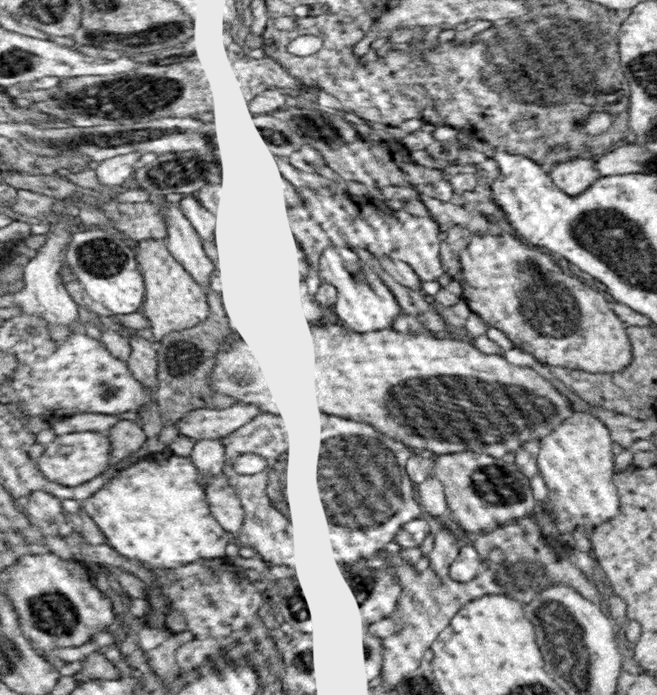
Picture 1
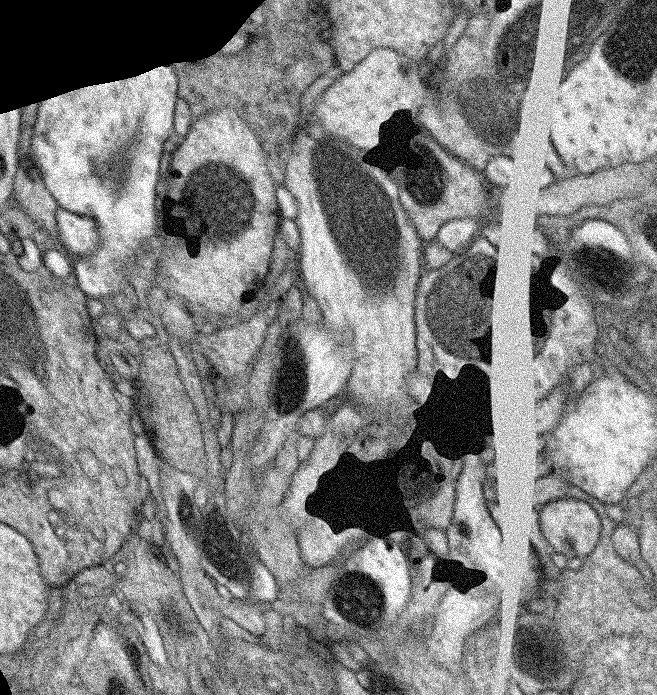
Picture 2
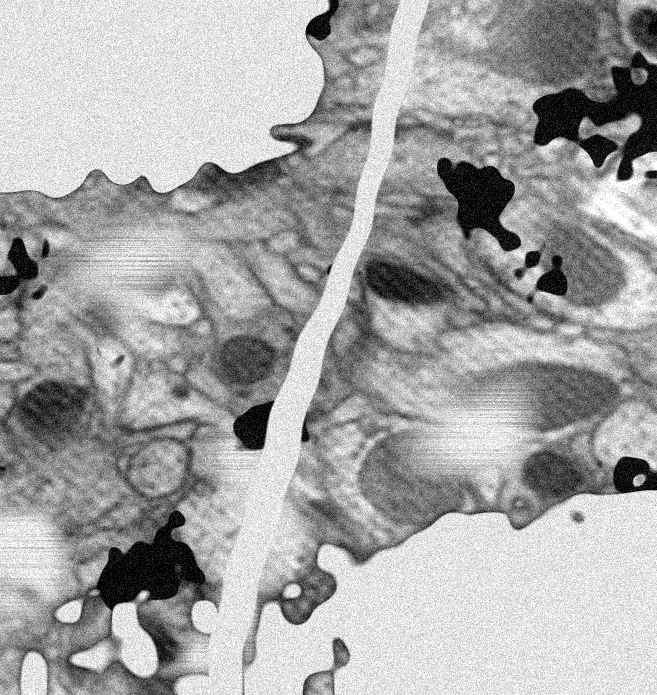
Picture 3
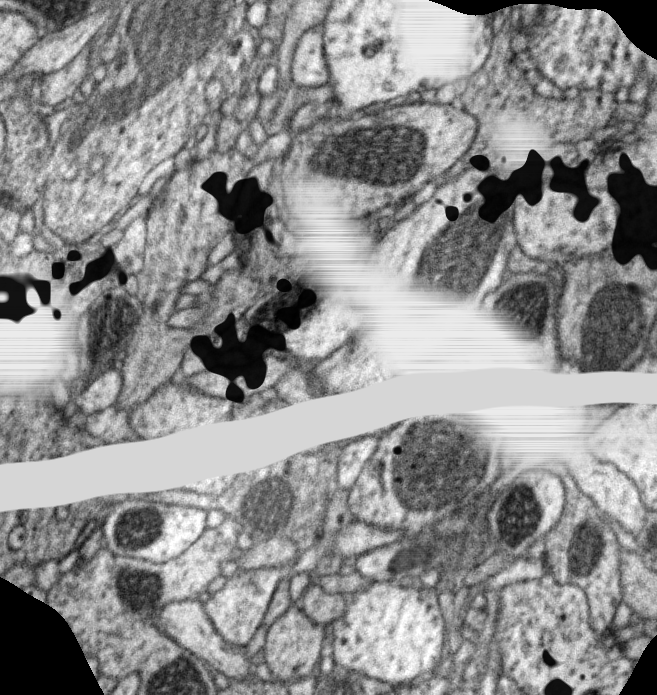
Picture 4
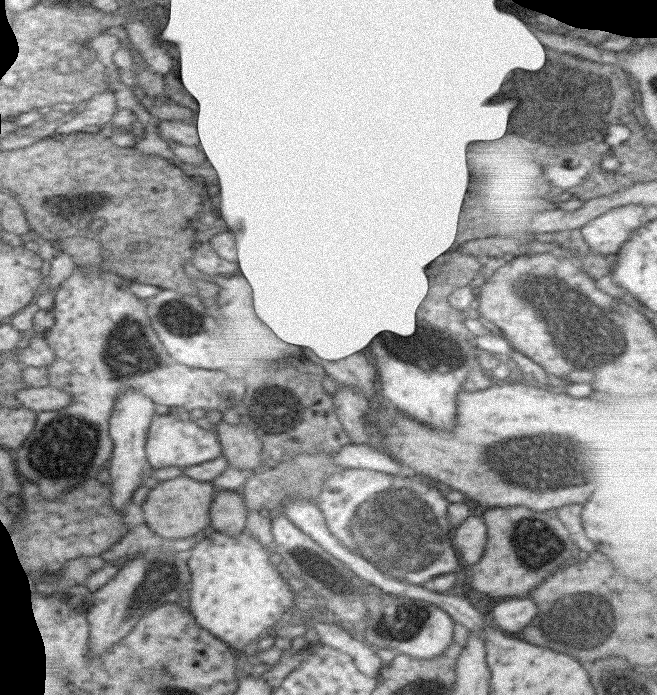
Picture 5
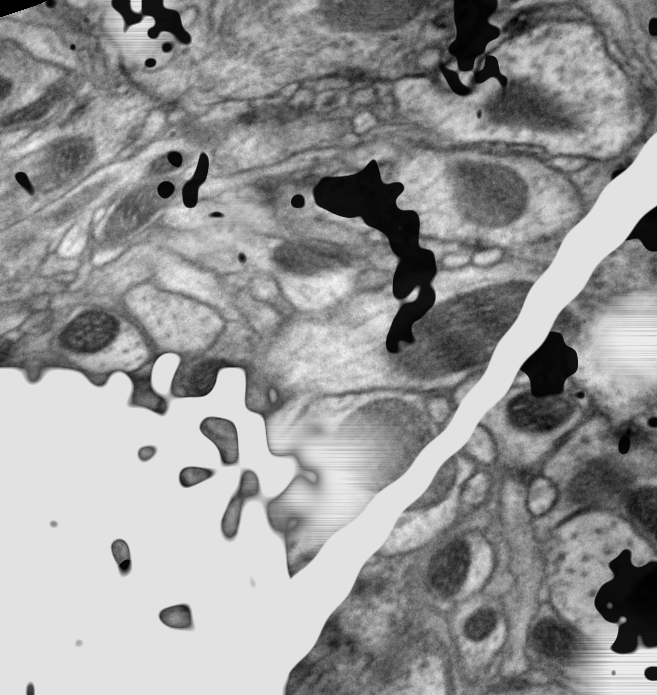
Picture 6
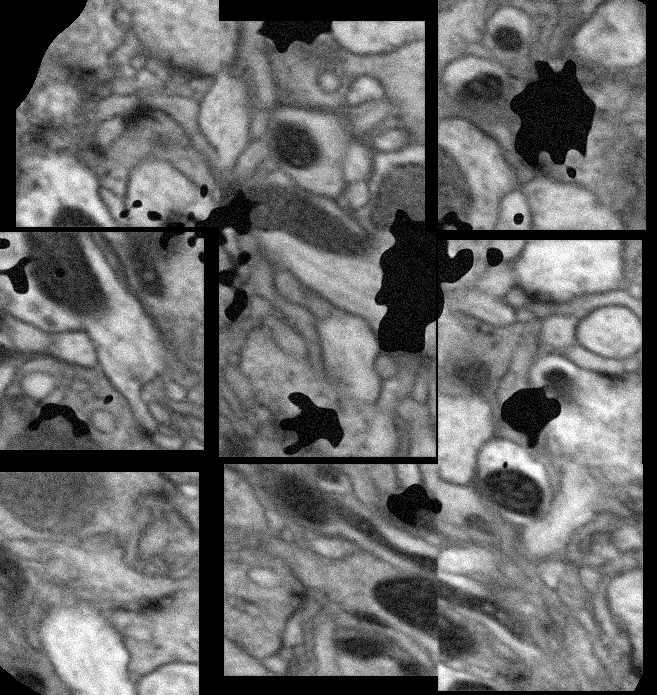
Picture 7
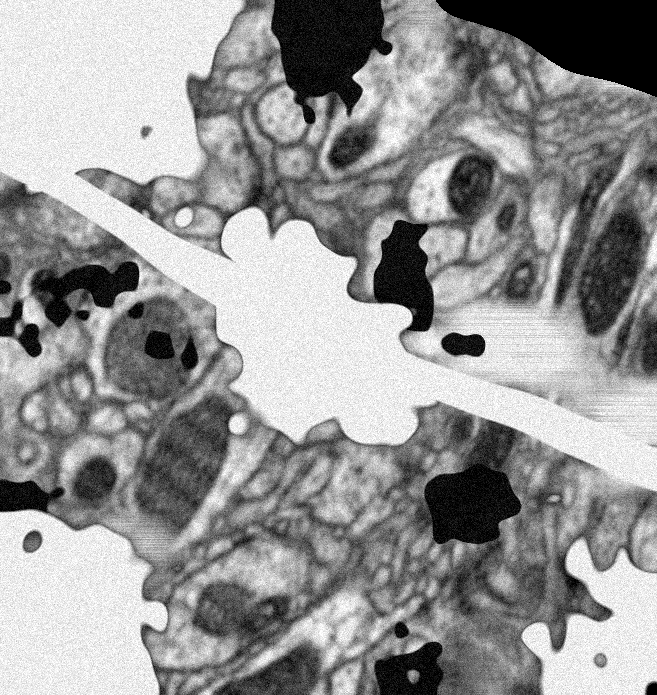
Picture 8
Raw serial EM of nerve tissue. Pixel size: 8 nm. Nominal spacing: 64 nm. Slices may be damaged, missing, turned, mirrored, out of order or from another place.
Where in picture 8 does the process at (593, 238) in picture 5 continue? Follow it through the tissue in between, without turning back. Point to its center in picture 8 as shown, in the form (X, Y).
(344, 684)

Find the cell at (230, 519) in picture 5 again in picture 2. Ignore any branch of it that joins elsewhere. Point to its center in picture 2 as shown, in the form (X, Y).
(550, 485)

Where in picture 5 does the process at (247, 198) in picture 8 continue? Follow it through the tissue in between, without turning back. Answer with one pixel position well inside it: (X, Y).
(235, 593)

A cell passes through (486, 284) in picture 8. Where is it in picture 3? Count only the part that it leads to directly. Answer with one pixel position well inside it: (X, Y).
(275, 273)

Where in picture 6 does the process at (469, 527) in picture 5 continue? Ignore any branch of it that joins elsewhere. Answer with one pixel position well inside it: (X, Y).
(477, 442)

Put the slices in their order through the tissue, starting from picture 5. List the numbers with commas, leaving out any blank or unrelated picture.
5, 4, 3, 2, 6, 1, 7, 8

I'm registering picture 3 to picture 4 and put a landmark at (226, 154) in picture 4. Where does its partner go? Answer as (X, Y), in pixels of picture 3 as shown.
(471, 154)

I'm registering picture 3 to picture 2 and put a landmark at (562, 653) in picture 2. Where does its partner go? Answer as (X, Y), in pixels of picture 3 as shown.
(44, 428)

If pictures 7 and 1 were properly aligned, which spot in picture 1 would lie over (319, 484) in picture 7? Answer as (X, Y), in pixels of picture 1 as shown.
(315, 151)

